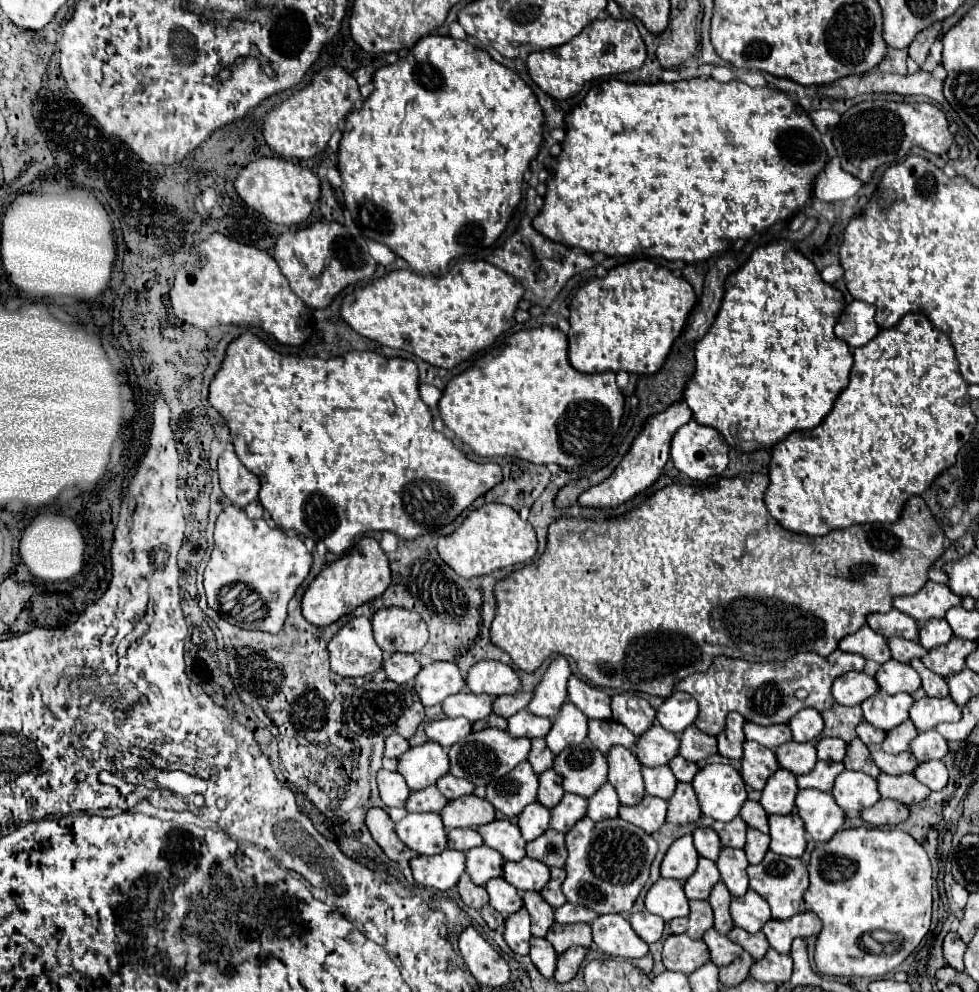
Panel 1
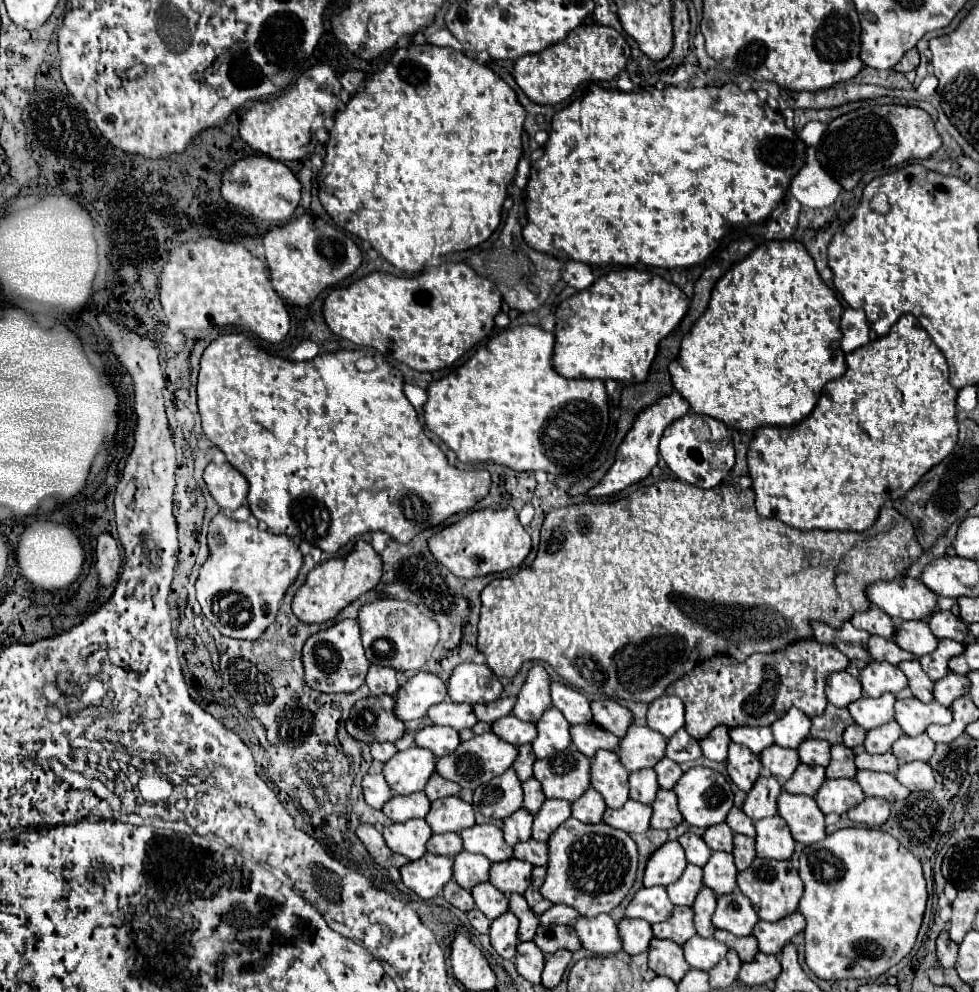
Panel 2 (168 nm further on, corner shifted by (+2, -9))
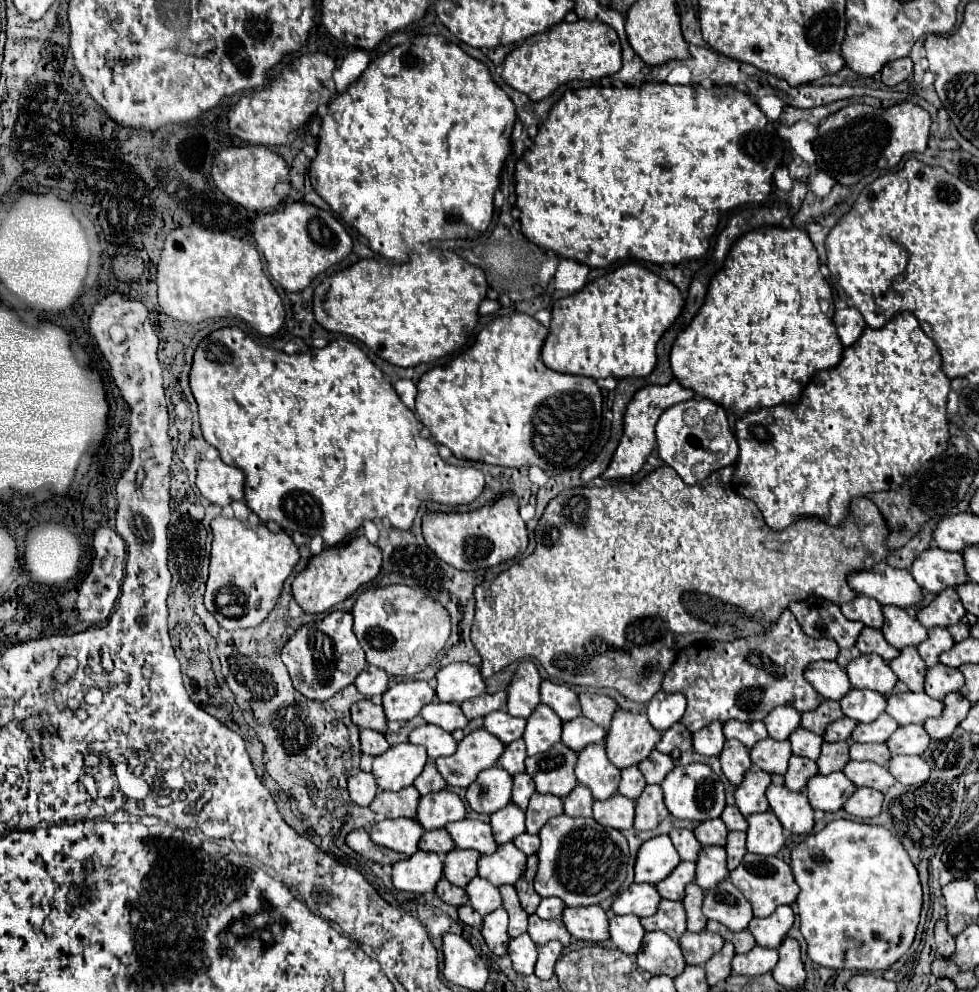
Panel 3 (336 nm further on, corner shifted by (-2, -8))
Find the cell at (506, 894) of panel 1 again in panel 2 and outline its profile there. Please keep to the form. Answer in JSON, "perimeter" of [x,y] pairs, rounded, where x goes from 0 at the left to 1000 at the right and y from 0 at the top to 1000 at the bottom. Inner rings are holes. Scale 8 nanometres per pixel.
{"perimeter":[[[491,889],[481,897],[483,905],[485,905],[485,913],[499,925],[508,925],[510,921],[518,919],[518,903],[514,899],[510,899],[506,893],[502,893],[499,889]]]}

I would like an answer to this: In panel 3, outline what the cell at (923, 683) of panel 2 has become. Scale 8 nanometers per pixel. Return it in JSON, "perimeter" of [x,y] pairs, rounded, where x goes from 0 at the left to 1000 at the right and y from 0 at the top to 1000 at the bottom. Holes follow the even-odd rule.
{"perimeter":[[[935,652],[920,654],[920,660],[914,662],[912,666],[908,666],[908,670],[914,676],[914,680],[918,682],[918,686],[922,686],[928,693],[928,697],[937,697],[937,699],[943,697],[947,670],[939,662]]]}

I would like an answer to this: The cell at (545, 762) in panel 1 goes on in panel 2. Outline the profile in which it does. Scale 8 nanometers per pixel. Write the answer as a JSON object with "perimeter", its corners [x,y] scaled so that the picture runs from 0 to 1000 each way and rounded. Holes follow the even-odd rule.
{"perimeter":[[[534,750],[534,752],[530,752],[528,756],[530,756],[530,760],[528,760],[526,768],[524,768],[524,776],[528,778],[528,784],[536,788],[538,784],[544,782],[546,762],[542,760],[542,752],[540,752],[540,750]]]}

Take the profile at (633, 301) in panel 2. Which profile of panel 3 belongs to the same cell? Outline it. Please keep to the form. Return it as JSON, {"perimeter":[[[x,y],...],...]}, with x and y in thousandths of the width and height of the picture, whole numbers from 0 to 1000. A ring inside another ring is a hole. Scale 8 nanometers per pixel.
{"perimeter":[[[638,265],[593,293],[567,303],[553,362],[565,374],[604,382],[661,380],[671,364],[669,348],[694,320],[698,307],[696,293],[685,283],[651,265]]]}

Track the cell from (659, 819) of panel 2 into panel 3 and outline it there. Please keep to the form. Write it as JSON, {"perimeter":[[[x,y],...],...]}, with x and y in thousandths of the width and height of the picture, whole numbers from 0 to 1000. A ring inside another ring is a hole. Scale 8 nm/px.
{"perimeter":[[[661,791],[657,801],[651,805],[649,836],[651,838],[669,836],[679,824],[683,824],[683,818],[677,811],[677,795],[675,795],[675,791]]]}

